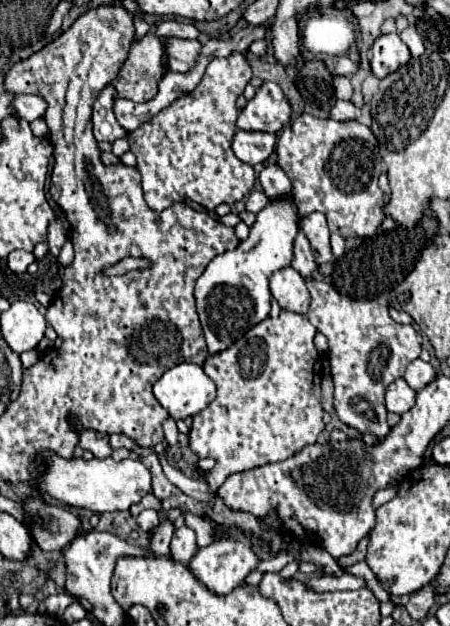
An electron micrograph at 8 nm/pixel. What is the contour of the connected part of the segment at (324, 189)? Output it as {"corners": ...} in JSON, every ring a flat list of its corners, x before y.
{"corners":[[300,115,282,129,276,153,278,165,292,181,300,217,320,211,326,215,330,231,344,239,372,237,378,233,378,225,384,219,384,193,378,187,382,157,378,153,378,141,368,127,358,121,338,123,334,119]]}

